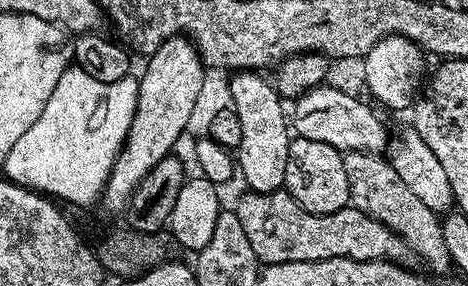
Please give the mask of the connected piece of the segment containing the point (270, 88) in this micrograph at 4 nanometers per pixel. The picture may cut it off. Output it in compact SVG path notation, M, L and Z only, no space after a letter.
M240 70L230 78L233 108L242 124L240 147L237 150L237 167L245 175L248 188L257 193L278 192L285 183L287 151L290 150L291 131L283 99L272 82L255 71Z

